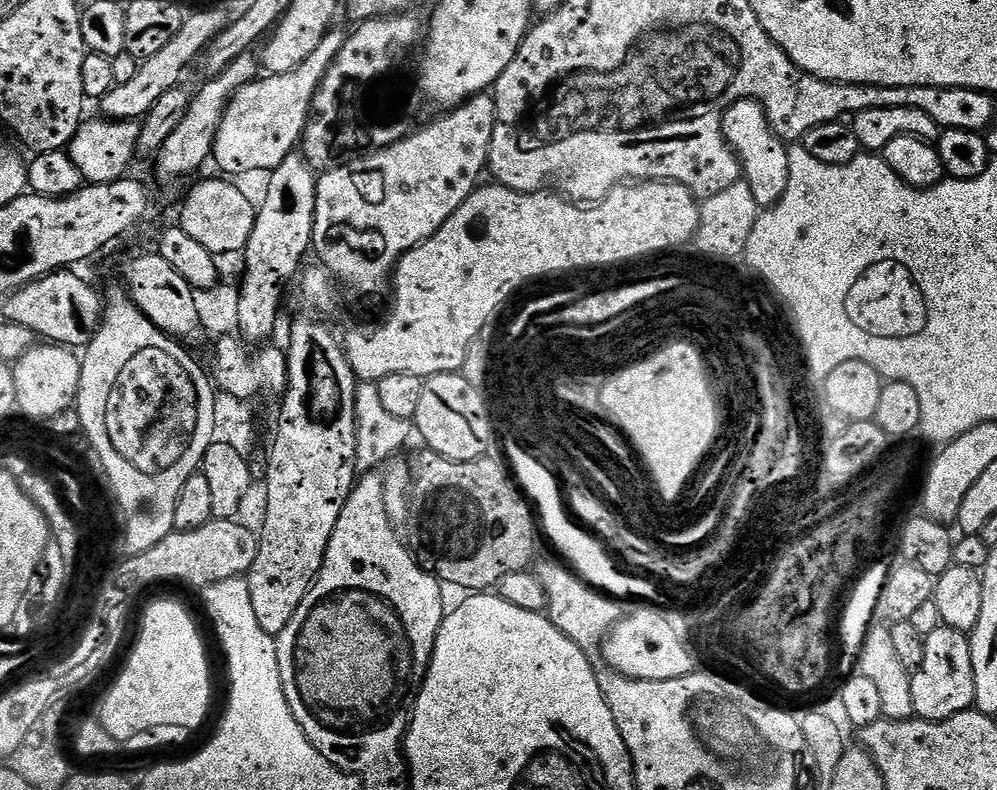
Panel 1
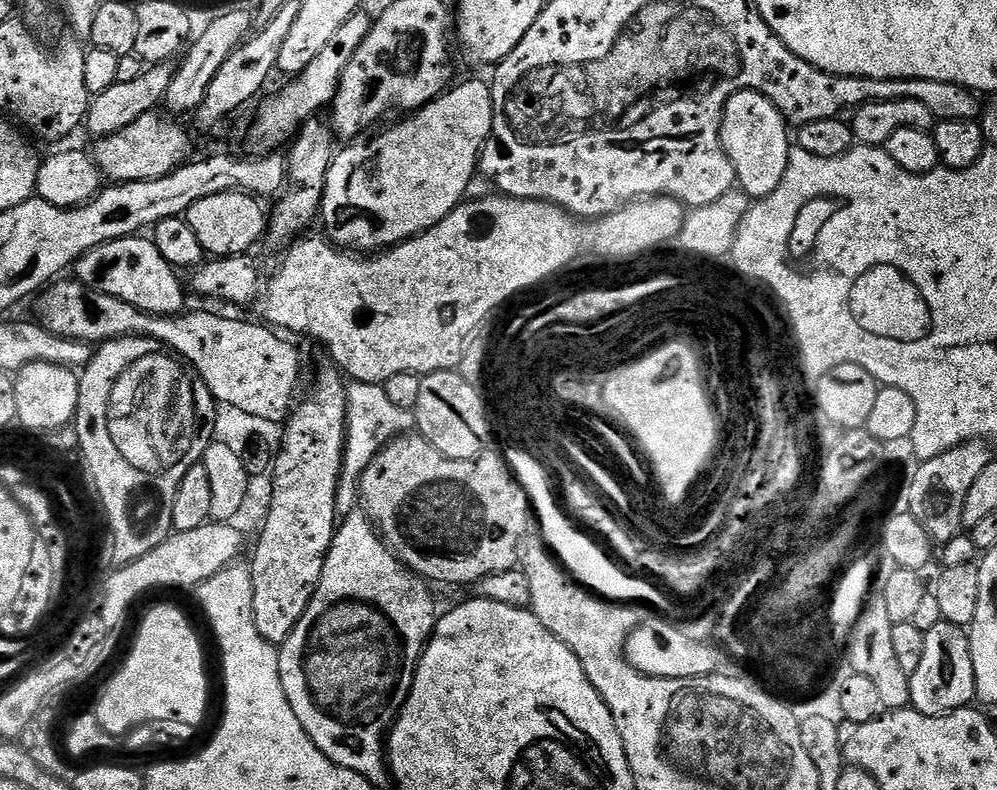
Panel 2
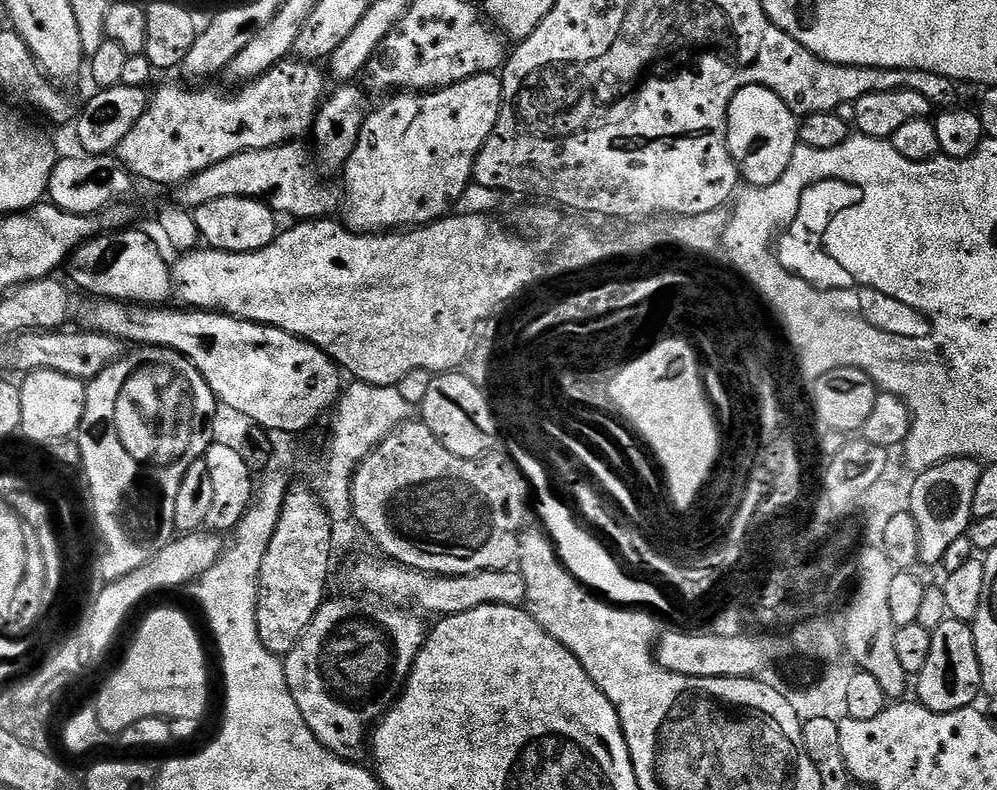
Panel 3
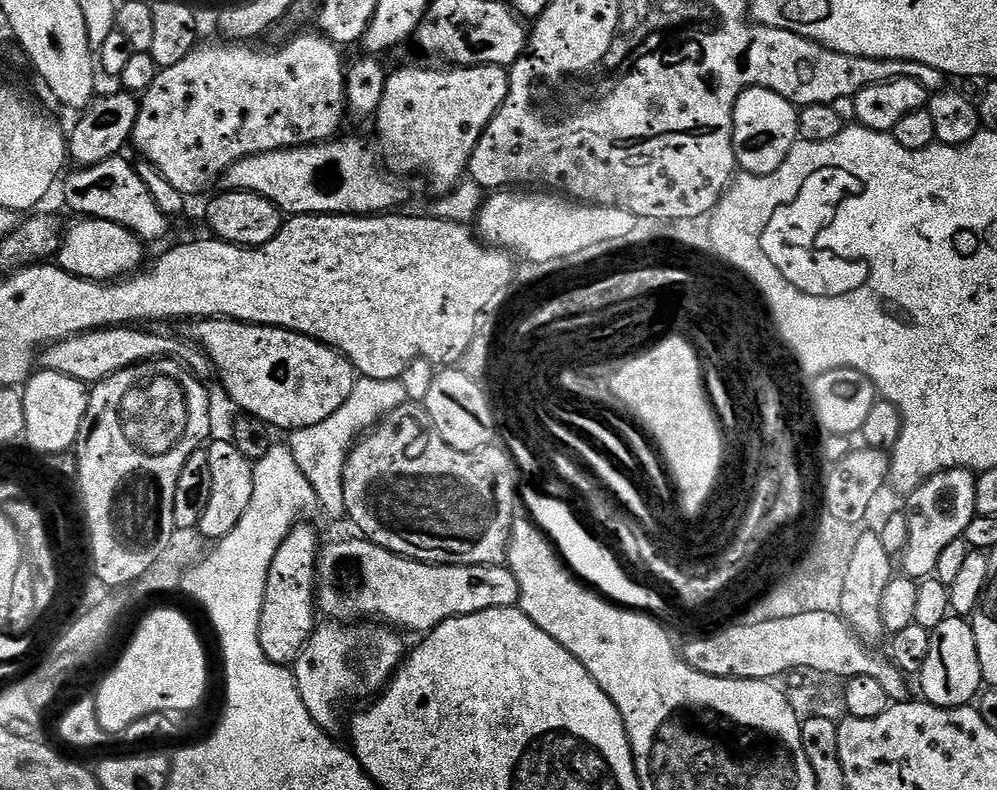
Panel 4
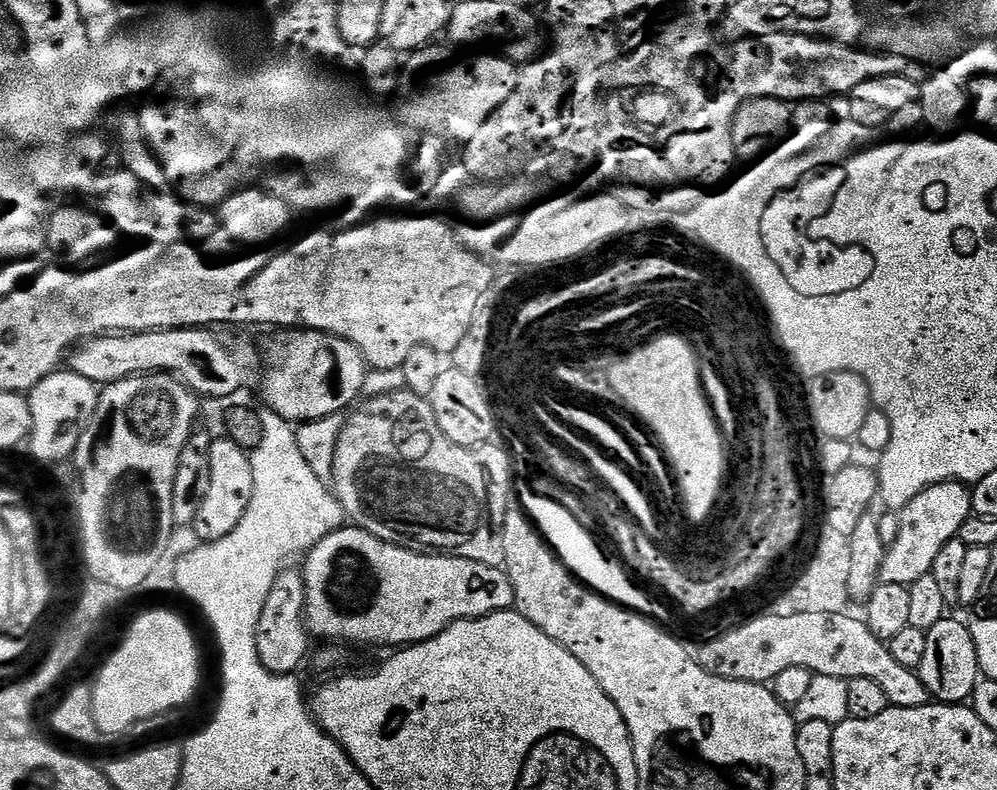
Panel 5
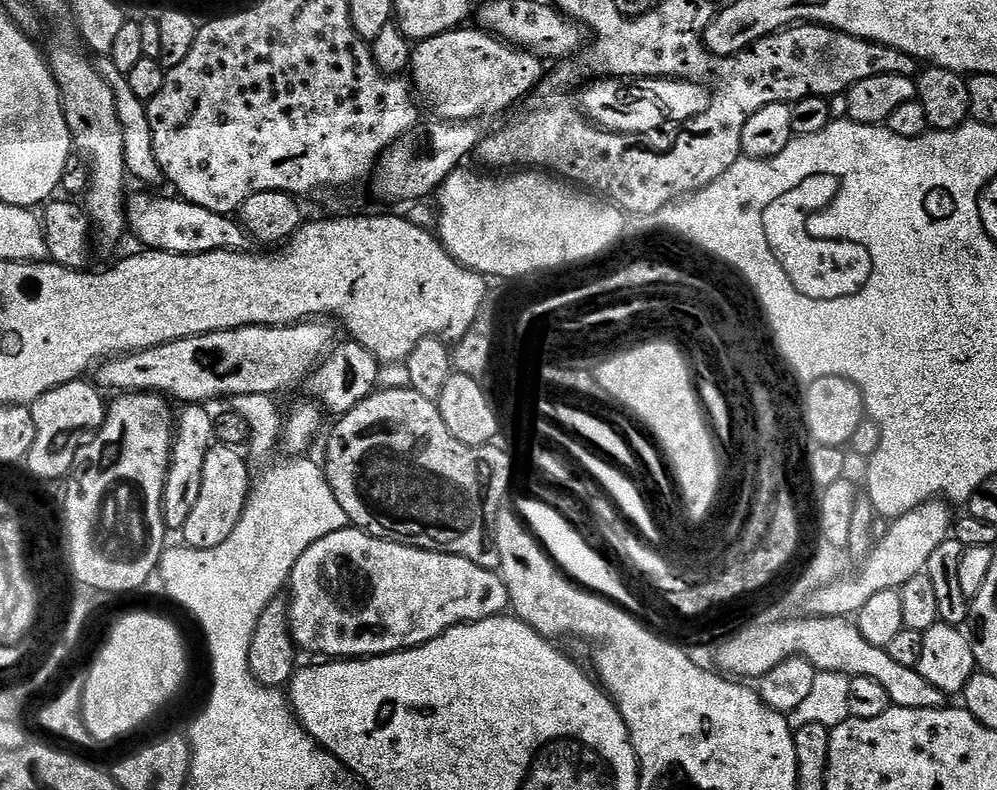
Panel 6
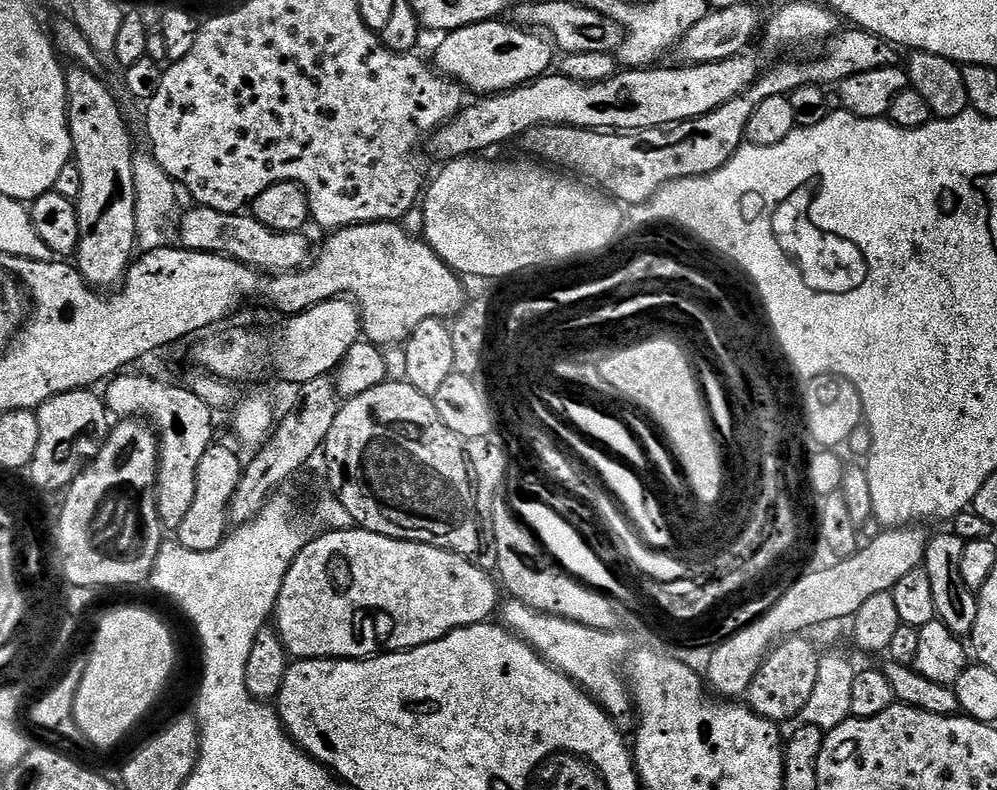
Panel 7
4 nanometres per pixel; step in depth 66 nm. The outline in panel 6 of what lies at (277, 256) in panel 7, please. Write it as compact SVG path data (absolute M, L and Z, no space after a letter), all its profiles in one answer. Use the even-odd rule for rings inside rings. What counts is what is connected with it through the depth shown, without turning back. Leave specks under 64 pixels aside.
M136 192L127 197L126 200L126 224L132 232L141 240L143 247L148 250L155 250L158 252L177 252L178 254L186 254L187 256L193 256L194 254L202 254L203 252L243 252L249 247L250 237L244 230L244 225L240 223L239 219L233 218L231 215L223 216L218 214L214 210L206 210L206 206L194 206L188 200L183 198L175 198L176 200L171 200L168 196L151 196L148 192Z

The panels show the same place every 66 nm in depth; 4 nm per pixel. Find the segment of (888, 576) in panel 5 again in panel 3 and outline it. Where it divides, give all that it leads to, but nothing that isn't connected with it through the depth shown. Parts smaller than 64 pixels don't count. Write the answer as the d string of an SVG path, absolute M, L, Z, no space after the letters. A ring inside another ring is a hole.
M963 456L942 462L917 475L913 494L910 496L909 512L917 524L921 565L939 565L946 550L950 550L950 545L966 535L974 519L974 489L978 486L981 471L981 461Z

